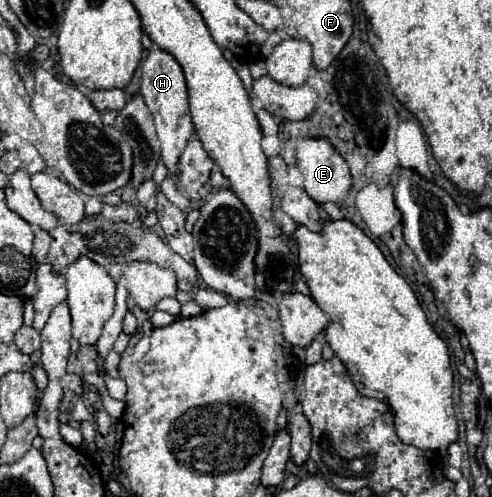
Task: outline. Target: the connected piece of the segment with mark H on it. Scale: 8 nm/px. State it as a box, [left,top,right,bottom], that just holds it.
[141,47,195,175]

